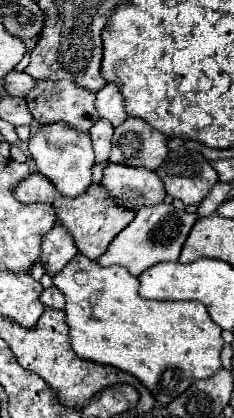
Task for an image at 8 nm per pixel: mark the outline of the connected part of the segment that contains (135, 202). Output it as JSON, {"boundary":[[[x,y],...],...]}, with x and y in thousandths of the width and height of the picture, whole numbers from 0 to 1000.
{"boundary":[[[462,390],[436,443],[513,495],[564,505],[692,486],[709,471],[701,438],[650,404],[564,404],[547,395]]]}

